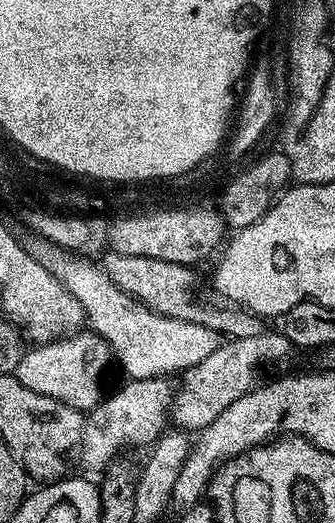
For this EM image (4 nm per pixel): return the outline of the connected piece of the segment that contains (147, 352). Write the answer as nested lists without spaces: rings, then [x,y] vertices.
[[[35,236],[32,239],[29,242],[31,254],[70,294],[77,296],[77,302],[81,304],[90,329],[107,342],[114,361],[117,364],[119,361],[119,366],[127,373],[128,379],[167,378],[175,373],[178,375],[205,360],[209,352],[221,345],[218,330],[161,314],[133,296],[121,292],[121,288],[117,288],[117,284],[109,280],[102,265],[95,263],[94,266],[89,259],[79,258],[83,256],[62,246],[55,246],[46,238]]]

